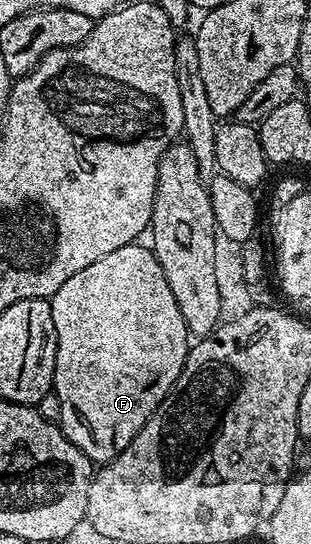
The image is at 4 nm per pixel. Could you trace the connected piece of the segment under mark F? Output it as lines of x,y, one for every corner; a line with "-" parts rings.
133,242
126,246
118,246
118,250
110,250
110,254
98,258
98,262
90,262
90,266
86,266
86,270
78,270
78,274
74,274
74,278
62,282
62,286
58,286
56,293
50,297
54,330
56,331
56,373
52,383
60,403
58,423
65,438
74,442
74,446
78,446
78,450
82,450
82,454
86,454
96,466
109,464
115,456
122,454
122,450
126,450
126,446
130,446
134,434
138,434
138,430
142,430
142,426
152,417
154,410
162,402
162,398
166,398
166,394
174,386
190,347
190,333
182,318
182,310
178,310
178,302
174,302
174,293
170,290
170,282
166,282
166,274
162,274
162,266
158,262
156,253
152,251
151,247
144,245
143,248
142,245
143,243

